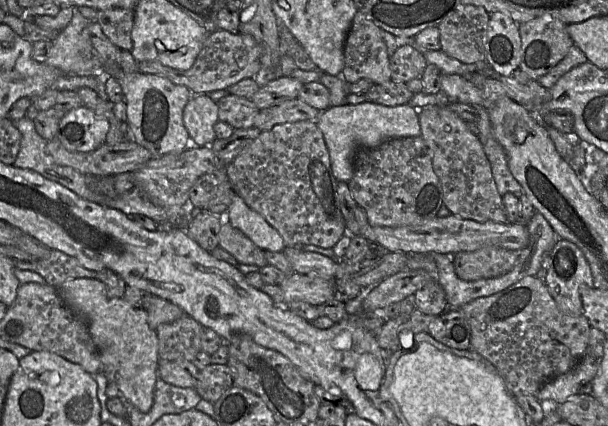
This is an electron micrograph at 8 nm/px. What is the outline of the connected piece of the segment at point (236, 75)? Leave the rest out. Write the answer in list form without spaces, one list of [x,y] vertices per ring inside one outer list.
[[[215,30],[208,34],[193,66],[181,71],[158,62],[138,62],[139,71],[169,79],[176,85],[186,86],[193,95],[207,94],[227,89],[237,82],[253,78],[262,67],[260,62],[261,48],[257,41],[248,34],[232,34],[225,30]]]

